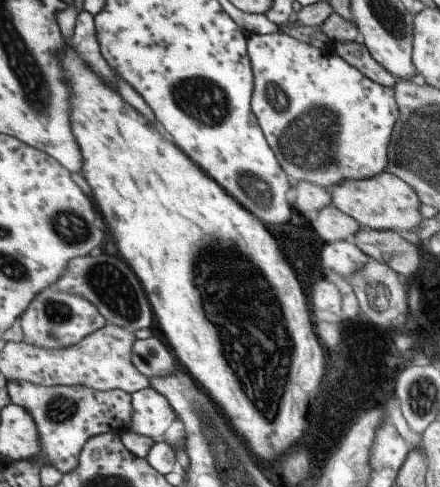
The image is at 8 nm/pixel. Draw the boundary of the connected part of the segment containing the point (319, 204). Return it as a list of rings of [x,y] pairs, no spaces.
[[[300,180],[296,184],[294,208],[297,213],[302,213],[302,217],[304,213],[308,213],[308,217],[311,218],[333,203],[331,190],[328,188],[306,180]]]

